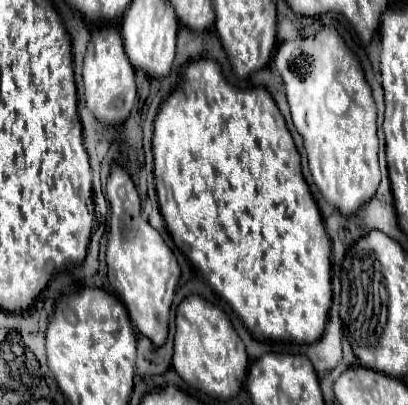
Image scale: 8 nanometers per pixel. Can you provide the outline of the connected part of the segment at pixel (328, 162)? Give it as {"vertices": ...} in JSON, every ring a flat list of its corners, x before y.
{"vertices":[[334,27,316,35,282,41,274,55,282,75,292,121,304,139,308,167,318,191,342,215,356,213,380,183,376,103,358,57]]}

